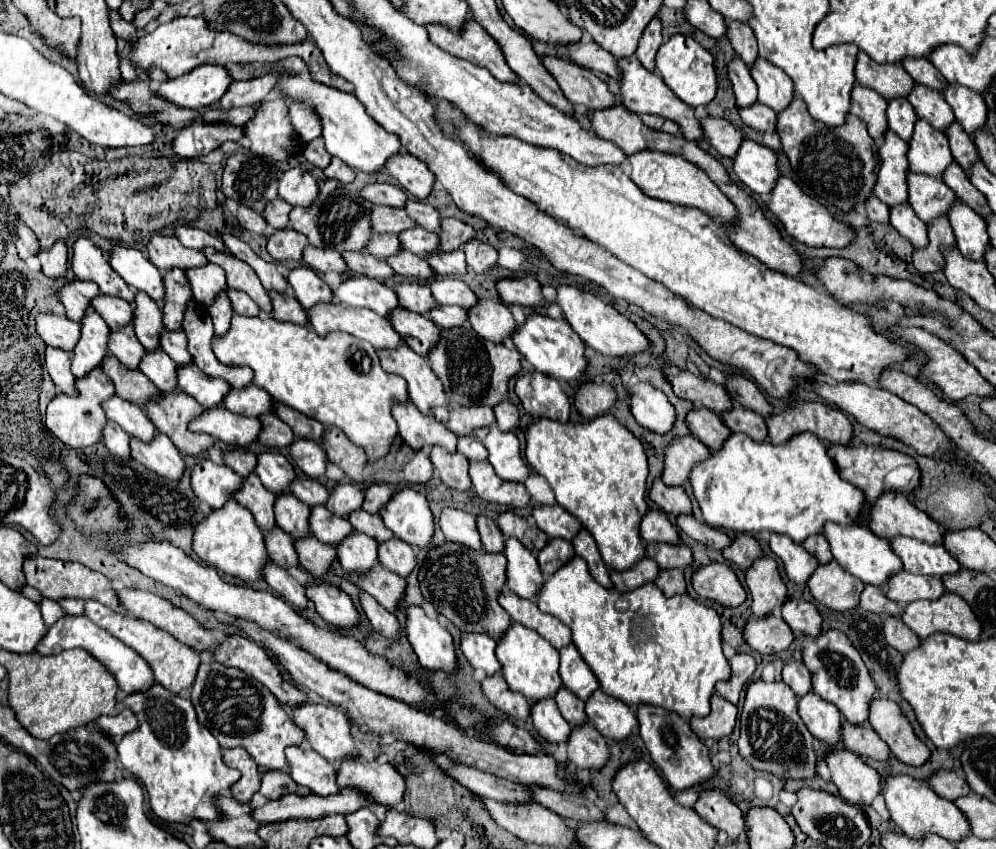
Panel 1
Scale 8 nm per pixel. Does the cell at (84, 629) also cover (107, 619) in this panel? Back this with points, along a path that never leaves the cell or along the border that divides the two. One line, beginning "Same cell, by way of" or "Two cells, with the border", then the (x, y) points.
Two cells, with the border (84, 614), (92, 623), (95, 623), (102, 629), (106, 629), (116, 639), (122, 641), (124, 645), (136, 651), (144, 660)

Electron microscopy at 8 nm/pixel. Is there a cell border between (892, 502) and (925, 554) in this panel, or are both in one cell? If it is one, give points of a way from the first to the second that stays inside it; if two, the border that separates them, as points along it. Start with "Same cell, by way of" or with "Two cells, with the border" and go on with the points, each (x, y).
Two cells, with the border (890, 541), (903, 535), (912, 539), (919, 539), (930, 545), (943, 544)

